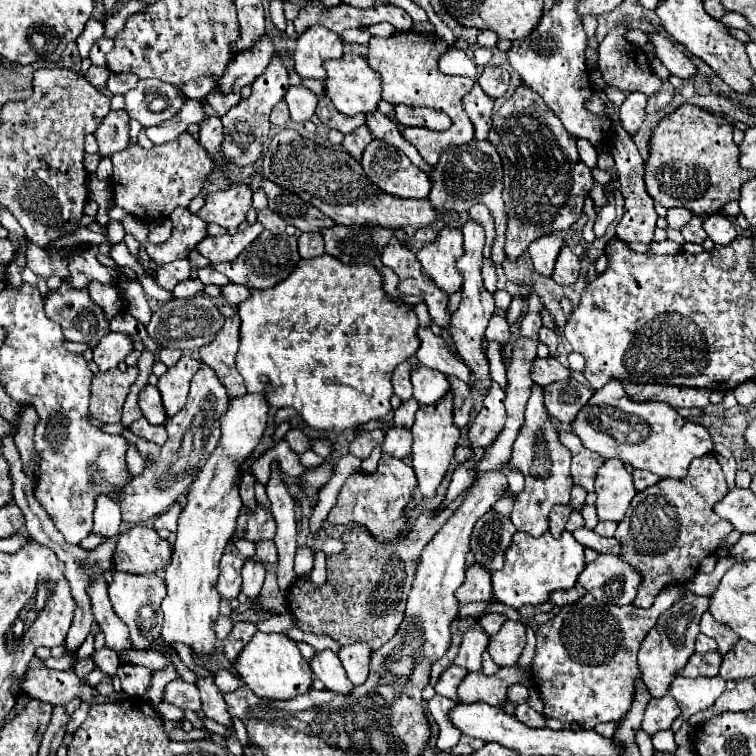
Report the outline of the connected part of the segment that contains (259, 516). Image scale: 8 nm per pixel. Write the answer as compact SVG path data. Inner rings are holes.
M261 505L255 509L253 515L247 515L245 511L241 511L241 517L237 519L235 537L247 537L253 543L259 539L273 539L275 521L273 521L271 513L267 513Z

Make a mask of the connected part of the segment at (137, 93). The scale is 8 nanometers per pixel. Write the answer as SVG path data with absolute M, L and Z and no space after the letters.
M141 79L135 89L125 93L127 115L141 125L159 125L173 119L183 107L185 95L159 79Z

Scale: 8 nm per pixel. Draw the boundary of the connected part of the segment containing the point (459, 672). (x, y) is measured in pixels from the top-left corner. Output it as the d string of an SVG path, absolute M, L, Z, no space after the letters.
M449 665L443 675L439 677L439 683L435 685L435 691L443 697L449 697L453 701L457 701L457 687L461 683L461 679L467 675L467 669L459 669L457 665Z

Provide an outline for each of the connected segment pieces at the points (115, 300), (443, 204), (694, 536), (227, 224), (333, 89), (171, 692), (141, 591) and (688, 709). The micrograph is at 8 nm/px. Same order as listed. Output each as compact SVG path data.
M91 281L87 285L87 293L89 293L91 301L103 309L107 321L111 321L125 307L117 285L105 285L105 283Z
M471 141L467 145L451 147L439 157L437 167L433 167L431 171L431 191L427 199L437 213L445 213L445 211L447 213L467 213L473 205L483 203L493 215L495 229L497 229L497 239L493 245L491 259L493 263L503 263L505 261L503 241L505 241L507 213L505 213L503 199L501 199L501 191L503 191L503 165L501 165L499 153L489 141Z
M707 453L691 461L685 479L661 479L659 485L633 497L615 531L615 539L621 543L621 559L641 573L641 585L631 605L649 609L663 587L685 585L699 571L701 559L717 551L721 539L733 531L727 521L713 513L713 505L727 491L721 465L713 453Z
M231 185L225 191L209 193L205 205L197 211L205 223L217 223L225 229L239 227L245 221L245 215L251 207L251 189L247 185Z
M345 53L341 59L325 61L323 67L327 71L325 95L331 99L337 111L345 115L357 115L357 113L371 113L377 109L377 103L381 101L381 81L379 73L369 69L367 59L355 53Z
M175 679L165 687L165 697L167 703L177 705L179 709L191 709L199 711L201 709L201 699L199 699L199 689L193 683L185 683L183 679Z
M113 573L113 583L109 585L109 599L111 599L113 611L129 627L129 641L131 641L133 649L145 651L145 649L153 647L155 641L159 641L161 621L163 621L163 613L159 613L159 609L161 609L161 601L165 599L165 581L159 575L139 575L139 577L135 577L131 573Z
M677 677L671 683L671 695L675 697L681 717L689 719L691 715L711 707L717 697L725 691L725 679L723 677L697 677L697 679L687 679L687 677Z

